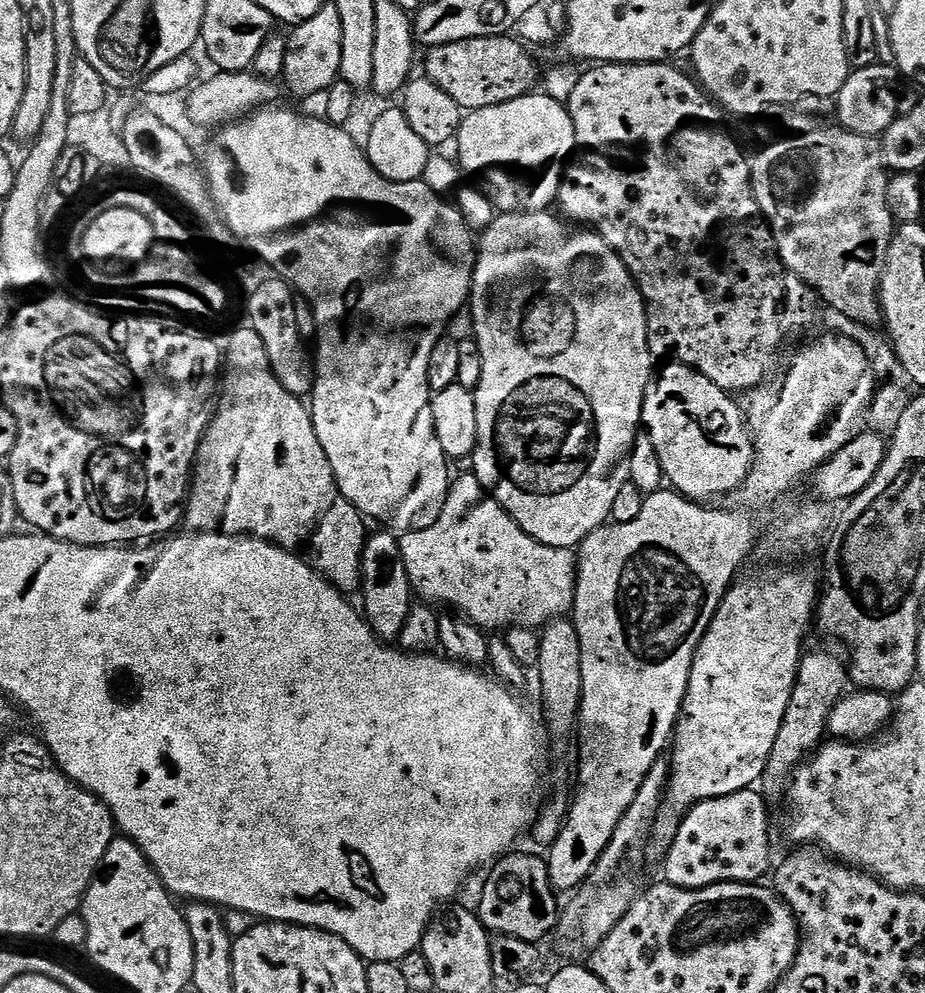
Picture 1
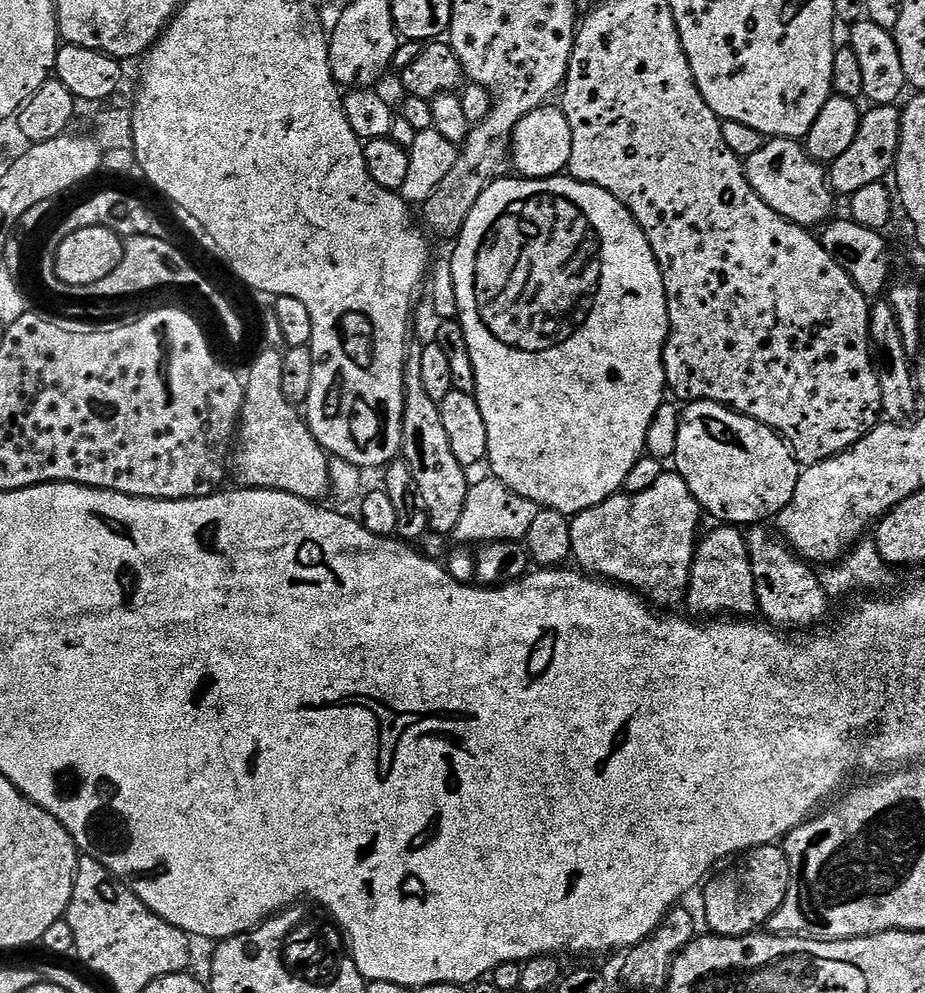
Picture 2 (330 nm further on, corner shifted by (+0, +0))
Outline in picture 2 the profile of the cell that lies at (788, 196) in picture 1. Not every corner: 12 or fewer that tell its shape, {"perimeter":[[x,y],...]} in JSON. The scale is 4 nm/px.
{"perimeter":[[769,139],[744,173],[770,210],[805,226],[833,215],[825,165]]}

